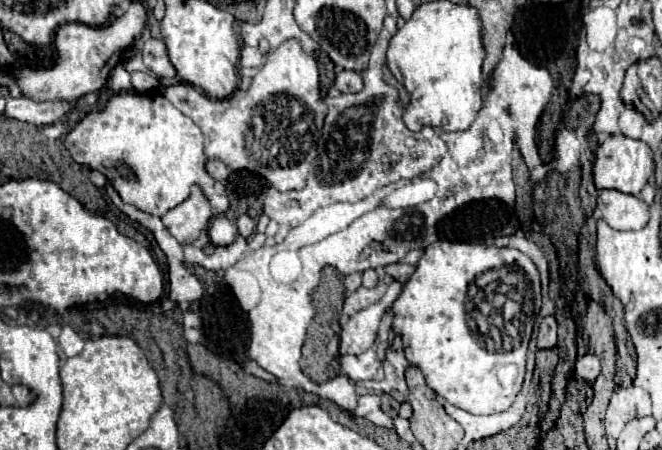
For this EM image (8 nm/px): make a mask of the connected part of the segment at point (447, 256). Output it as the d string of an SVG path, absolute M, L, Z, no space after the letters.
M447 240L429 244L417 262L415 272L403 286L403 292L391 306L393 332L403 340L407 362L423 372L427 386L437 396L471 414L497 414L507 410L521 390L526 372L528 344L521 342L517 350L509 352L487 352L485 345L467 326L467 286L493 266L521 266L529 274L534 295L534 314L527 320L531 320L531 326L534 327L542 306L539 270L527 252L509 245L499 248L483 242L469 244Z

